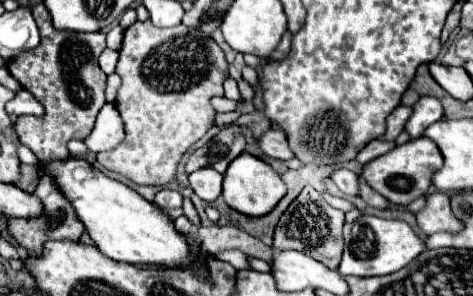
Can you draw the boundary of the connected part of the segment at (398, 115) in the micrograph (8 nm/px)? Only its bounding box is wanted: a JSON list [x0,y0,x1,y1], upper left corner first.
[379,106,411,140]

